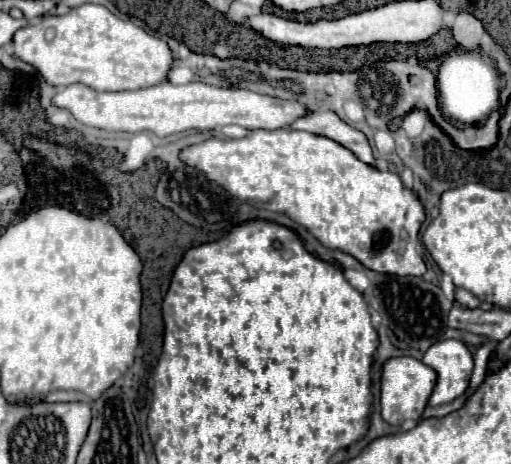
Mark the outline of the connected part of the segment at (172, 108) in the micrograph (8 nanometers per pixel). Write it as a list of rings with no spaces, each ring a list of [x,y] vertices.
[[[74,83],[56,93],[52,105],[68,109],[76,121],[88,127],[104,131],[152,131],[158,137],[166,137],[178,131],[210,131],[216,125],[242,125],[246,129],[288,129],[296,119],[308,115],[308,107],[298,101],[286,101],[270,95],[260,95],[248,89],[224,89],[206,83],[172,85],[160,83],[156,87],[144,87],[140,91],[94,91],[88,85]]]

